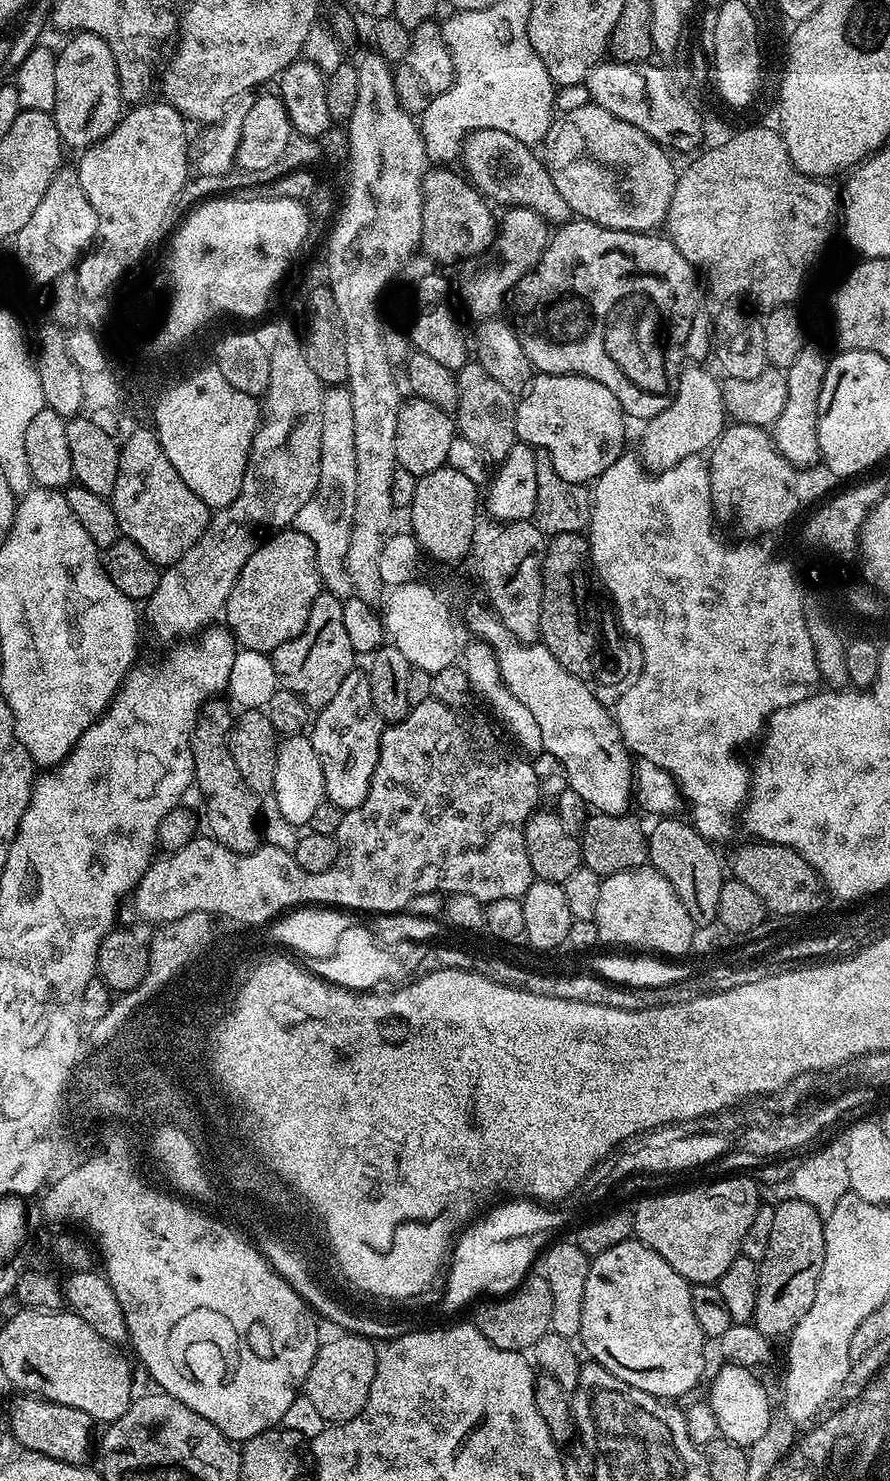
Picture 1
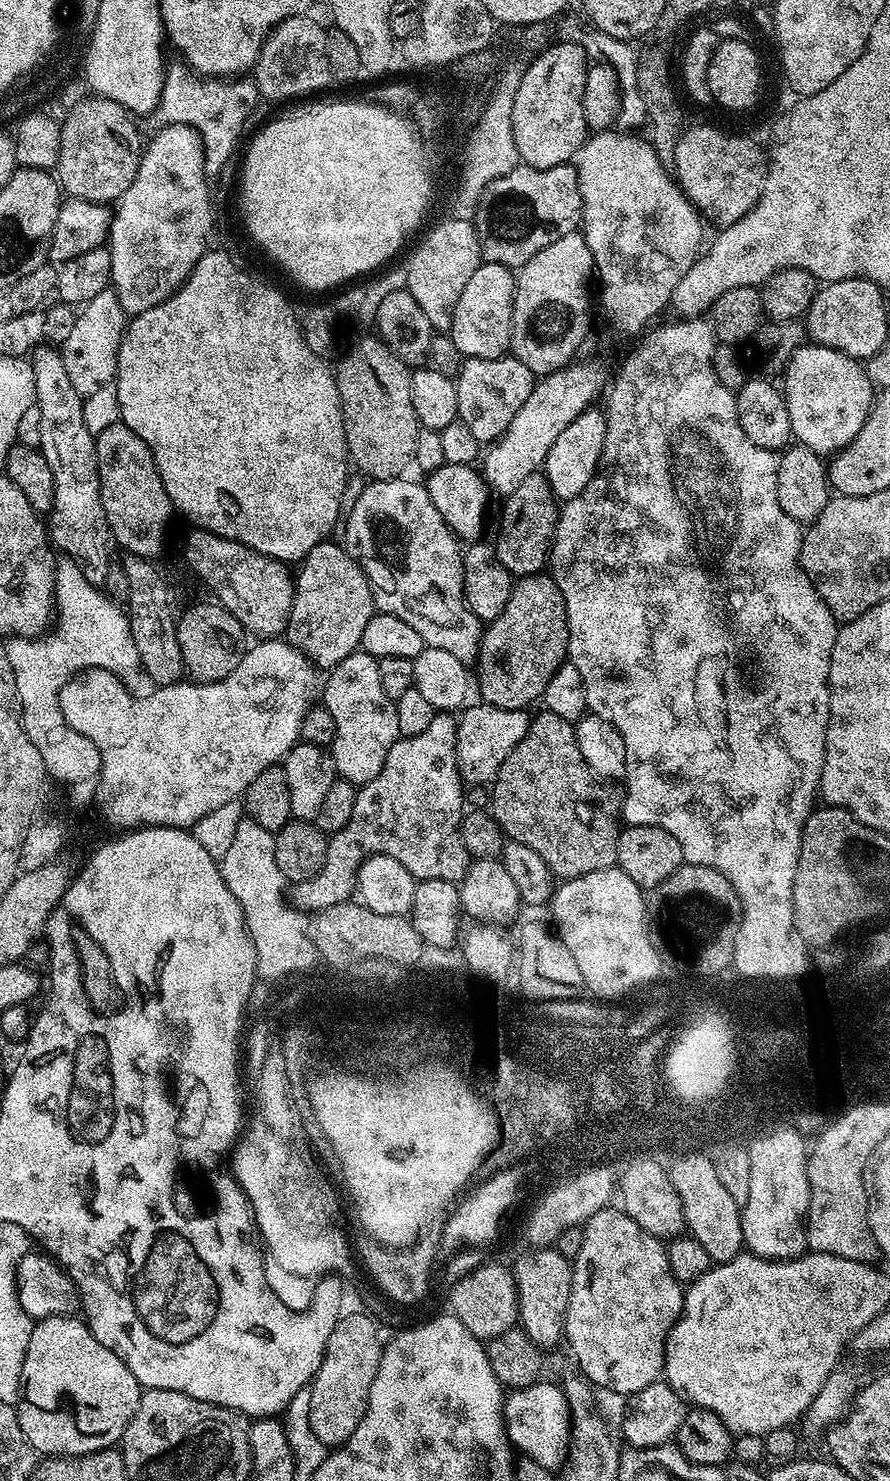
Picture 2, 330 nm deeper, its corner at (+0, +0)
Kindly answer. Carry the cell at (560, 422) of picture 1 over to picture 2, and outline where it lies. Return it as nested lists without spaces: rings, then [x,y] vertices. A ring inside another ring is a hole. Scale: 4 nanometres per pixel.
[[[474,356],[465,359],[454,377],[459,419],[468,424],[473,421],[473,416],[484,416],[484,428],[480,428],[480,432],[502,432],[506,421],[500,417],[500,412],[512,412],[512,404],[521,404],[520,396],[524,396],[524,392],[532,392],[528,389],[528,380],[524,380],[530,372],[515,358],[483,360]],[[496,376],[500,376],[500,380],[496,380]]]

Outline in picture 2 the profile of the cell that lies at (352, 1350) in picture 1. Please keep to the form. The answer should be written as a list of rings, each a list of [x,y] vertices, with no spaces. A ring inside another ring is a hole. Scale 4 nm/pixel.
[[[345,1311],[340,1321],[330,1330],[330,1342],[310,1383],[306,1396],[310,1429],[327,1446],[345,1444],[354,1434],[370,1398],[370,1386],[374,1386],[374,1374],[378,1374],[378,1362],[382,1351],[382,1339],[376,1333],[377,1321],[367,1312]]]

